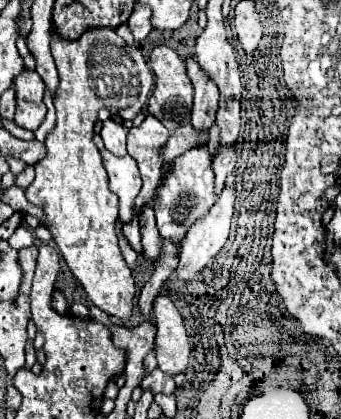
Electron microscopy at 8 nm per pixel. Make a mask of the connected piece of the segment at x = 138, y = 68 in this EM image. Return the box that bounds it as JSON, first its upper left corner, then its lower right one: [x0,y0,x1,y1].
[25,27,153,317]

